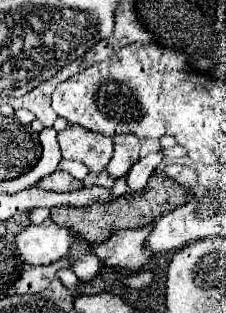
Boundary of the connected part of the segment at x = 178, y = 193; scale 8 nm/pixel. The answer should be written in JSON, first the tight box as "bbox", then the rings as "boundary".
{"bbox":[51,173,193,245],"boundary":[[[153,173],[149,177],[149,185],[145,191],[141,193],[127,193],[123,197],[117,197],[111,203],[103,203],[103,205],[85,205],[85,207],[55,207],[51,209],[51,219],[67,229],[73,229],[73,233],[77,233],[81,239],[85,239],[91,245],[103,243],[107,241],[111,235],[117,233],[117,229],[139,229],[145,227],[149,223],[153,223],[155,219],[159,219],[161,215],[185,205],[185,197],[191,197],[193,193],[187,191],[185,187],[181,187],[177,181],[169,179],[163,173]]]}

